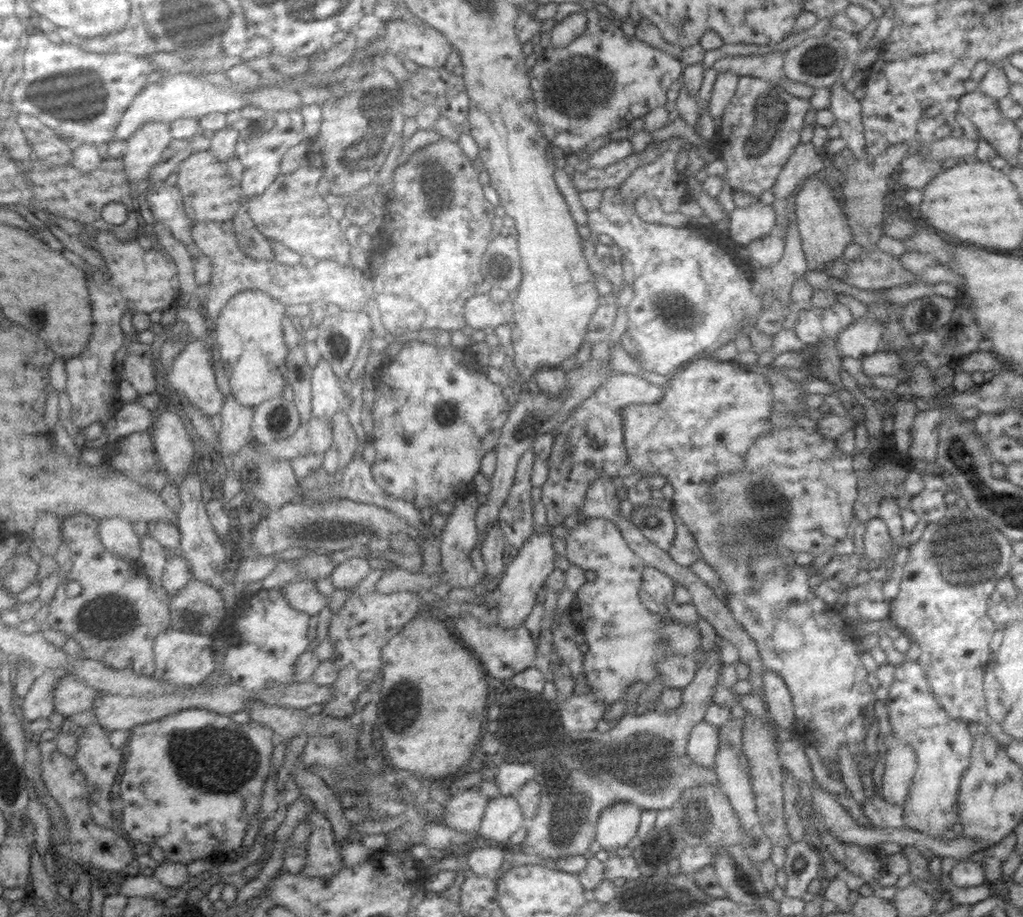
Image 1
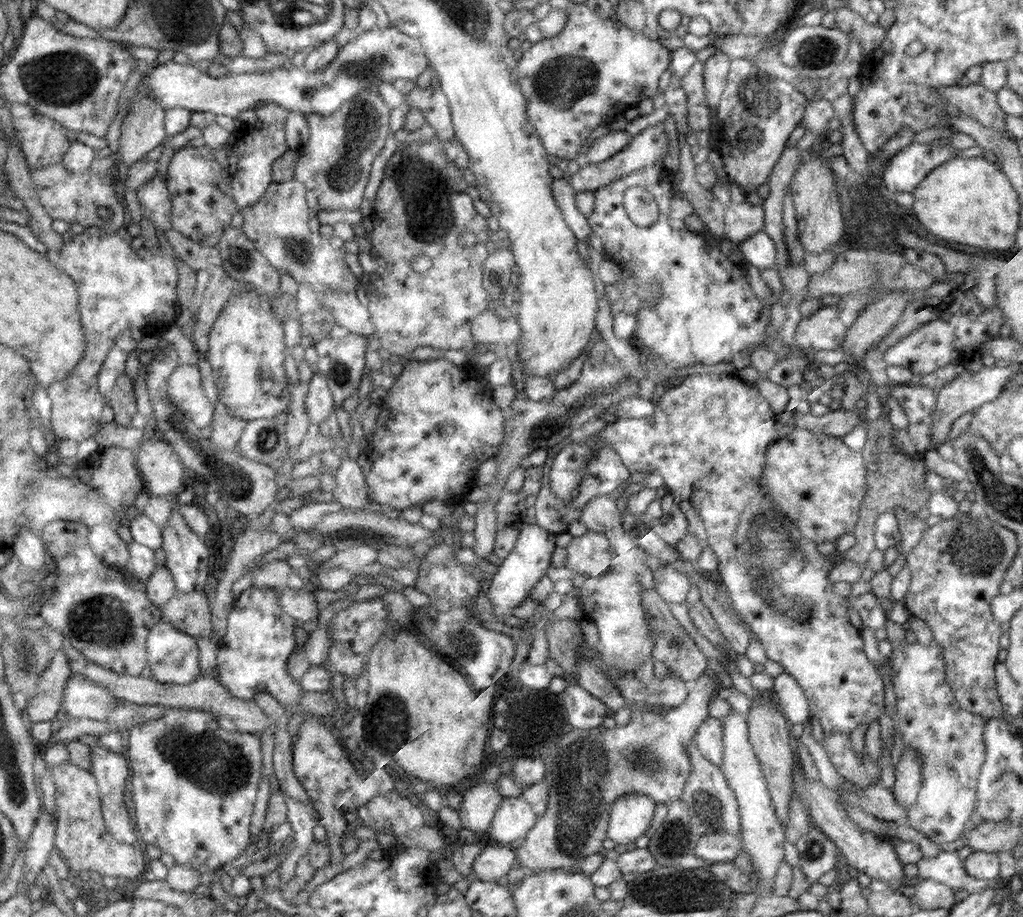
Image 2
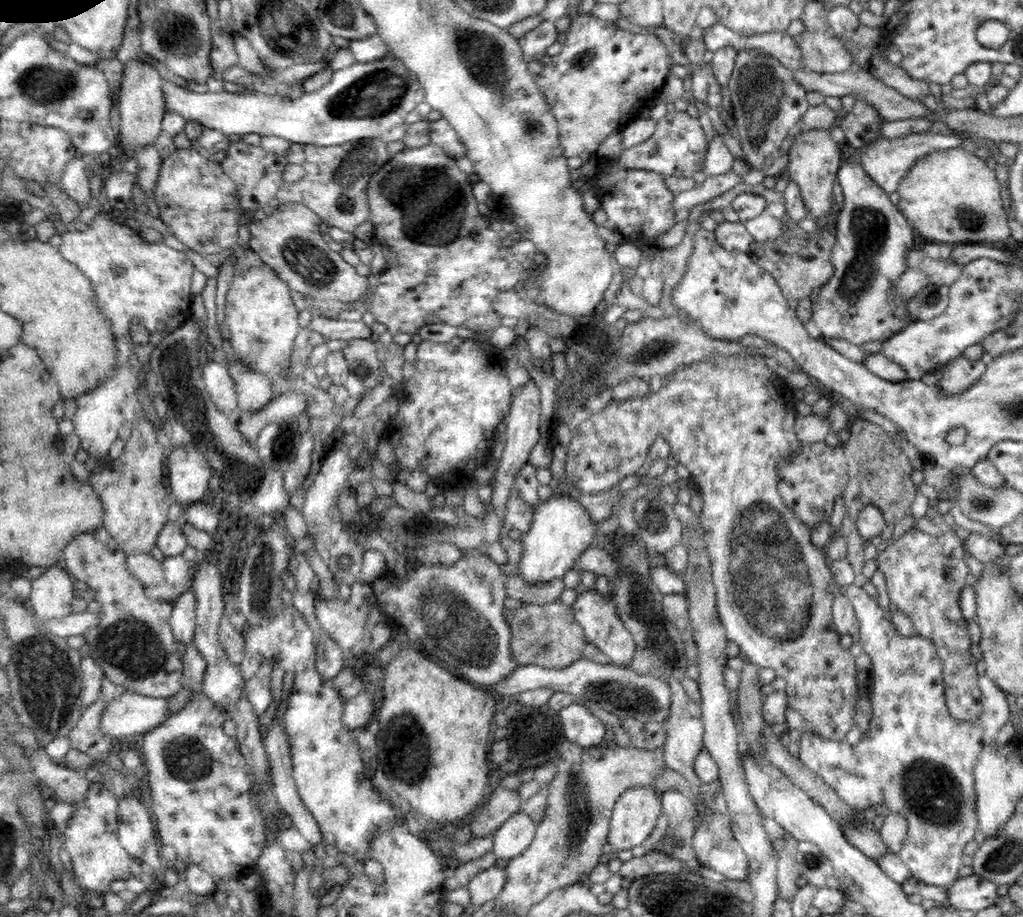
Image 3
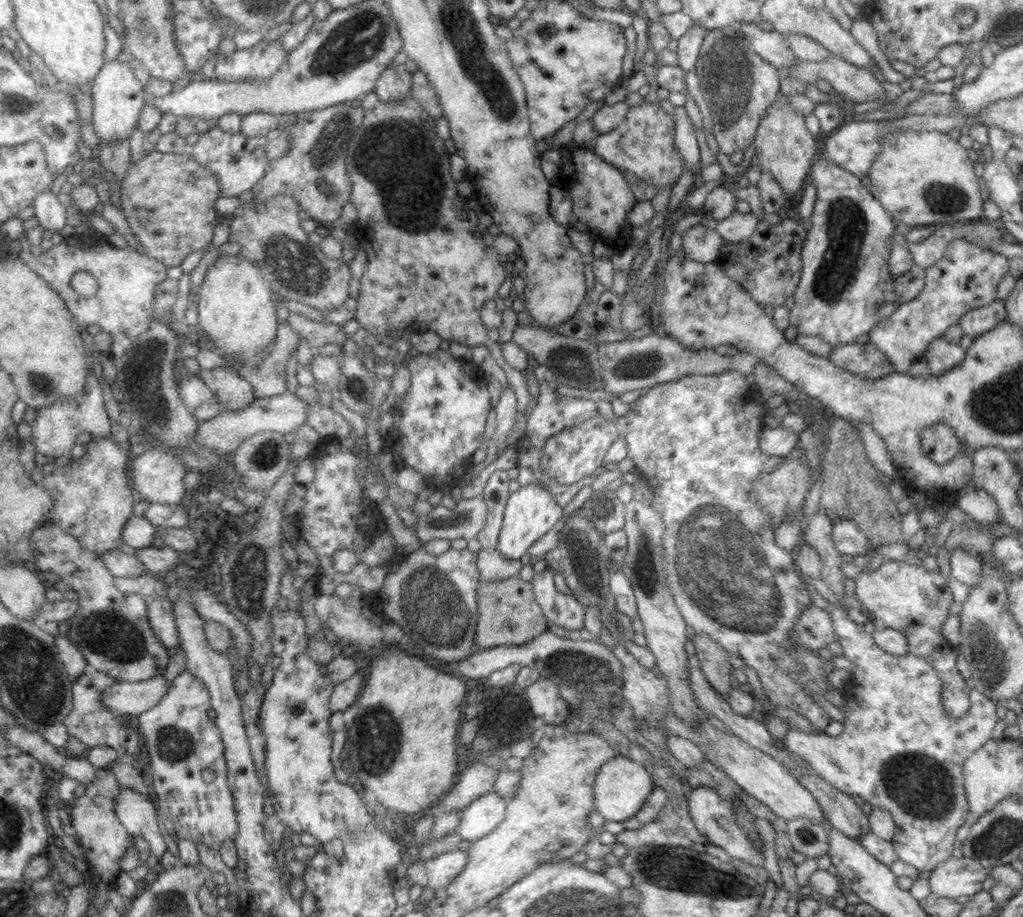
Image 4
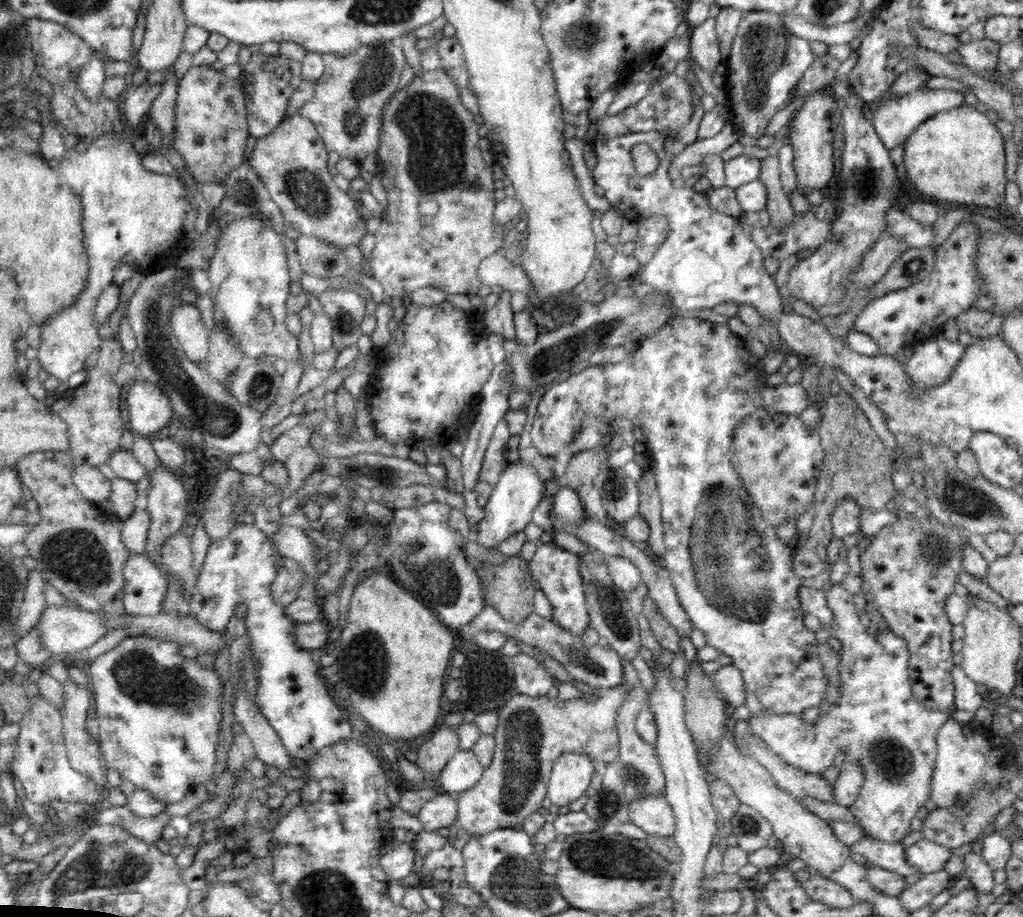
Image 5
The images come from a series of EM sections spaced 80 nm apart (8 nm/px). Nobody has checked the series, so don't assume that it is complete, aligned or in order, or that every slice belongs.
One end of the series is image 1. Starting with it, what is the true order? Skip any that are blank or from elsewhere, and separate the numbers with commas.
1, 2, 5, 3, 4

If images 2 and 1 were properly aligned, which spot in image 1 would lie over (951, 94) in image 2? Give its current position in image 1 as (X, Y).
(955, 99)

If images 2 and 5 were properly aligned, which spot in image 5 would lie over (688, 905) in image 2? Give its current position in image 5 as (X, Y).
(613, 872)

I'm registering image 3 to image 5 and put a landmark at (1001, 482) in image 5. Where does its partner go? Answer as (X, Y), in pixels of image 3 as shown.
(1020, 481)

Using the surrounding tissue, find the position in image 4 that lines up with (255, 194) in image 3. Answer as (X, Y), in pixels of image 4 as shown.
(230, 185)

